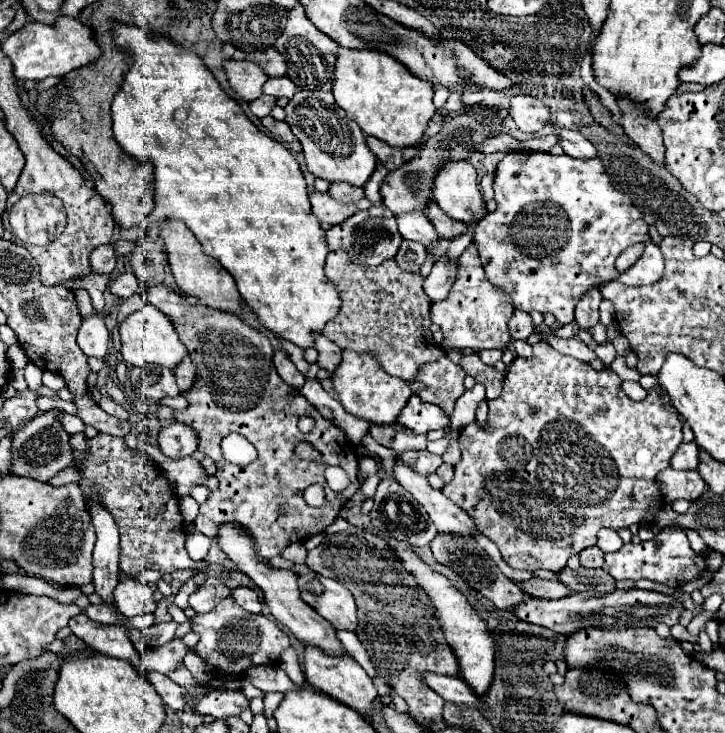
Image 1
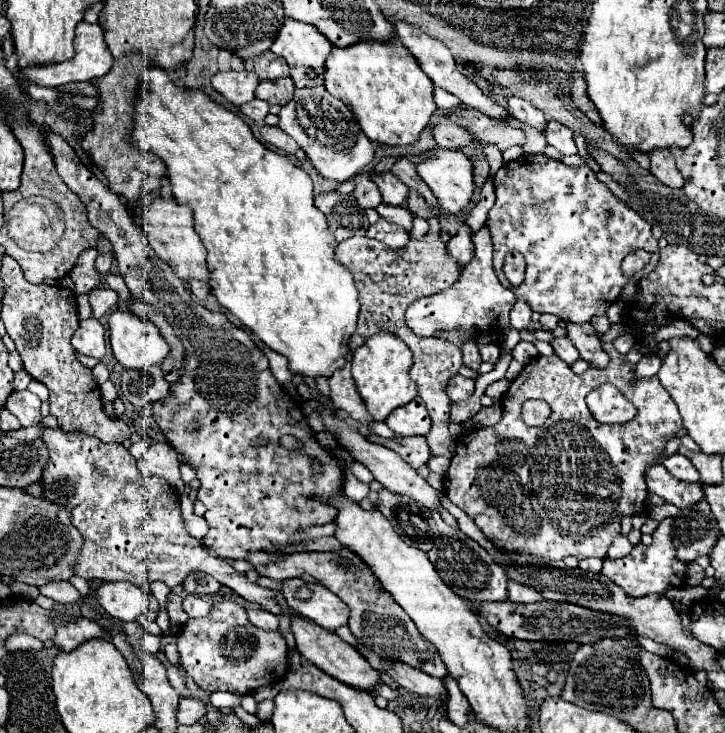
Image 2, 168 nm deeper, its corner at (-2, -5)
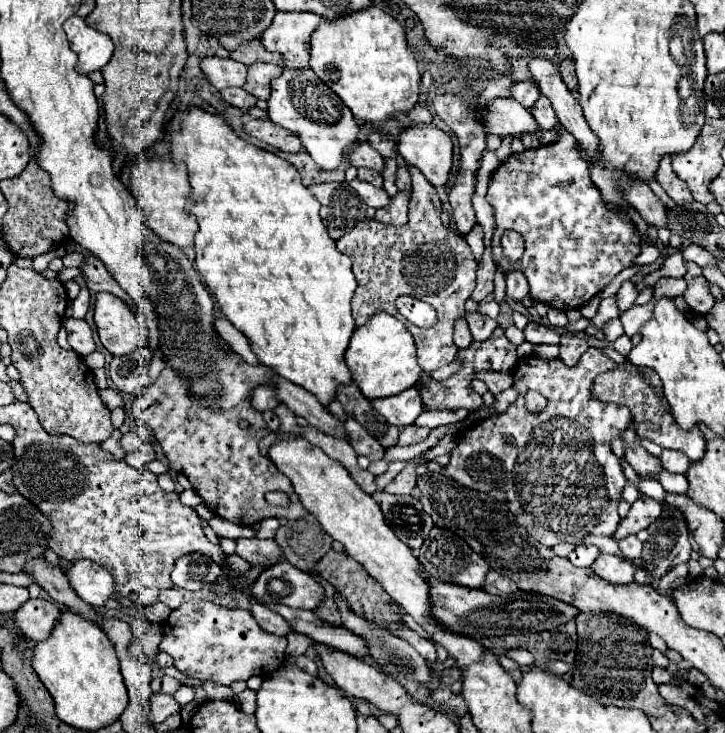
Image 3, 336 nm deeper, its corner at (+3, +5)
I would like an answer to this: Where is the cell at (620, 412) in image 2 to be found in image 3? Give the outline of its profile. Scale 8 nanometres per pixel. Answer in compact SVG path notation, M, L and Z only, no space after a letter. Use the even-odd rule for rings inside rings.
M629 360L623 364L617 364L613 370L607 370L603 374L599 374L595 378L593 384L593 394L605 402L617 402L623 404L631 410L633 414L633 428L635 432L645 438L651 440L655 444L659 444L661 448L671 448L671 450L679 450L683 454L687 454L691 460L699 460L703 458L705 452L705 438L701 434L699 428L691 428L691 430L683 430L681 426L677 426L675 418L663 410L669 410L669 404L665 402L665 396L659 394L653 384L649 384L647 380L643 380L643 374L639 372L637 366L633 366Z

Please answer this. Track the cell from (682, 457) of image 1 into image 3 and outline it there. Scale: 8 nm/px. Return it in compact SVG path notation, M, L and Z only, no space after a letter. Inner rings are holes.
M663 450L661 454L661 466L673 474L685 474L685 470L689 468L689 462L691 460L677 450Z

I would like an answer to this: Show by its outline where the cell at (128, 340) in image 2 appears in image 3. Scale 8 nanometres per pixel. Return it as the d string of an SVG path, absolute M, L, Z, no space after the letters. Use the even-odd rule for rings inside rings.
M99 292L95 298L93 320L101 344L113 356L131 354L143 346L147 330L121 298L115 298L109 292Z

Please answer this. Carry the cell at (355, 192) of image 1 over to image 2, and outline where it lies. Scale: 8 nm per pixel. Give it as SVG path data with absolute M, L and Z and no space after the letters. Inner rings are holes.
M364 172L364 174L358 174L354 178L356 182L356 190L354 190L354 198L358 200L358 204L362 208L376 208L382 204L382 198L380 198L380 190L378 186L370 180L370 174Z

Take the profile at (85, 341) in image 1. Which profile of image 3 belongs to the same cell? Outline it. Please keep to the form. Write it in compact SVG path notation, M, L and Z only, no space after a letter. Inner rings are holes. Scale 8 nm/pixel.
M67 318L65 322L67 334L69 334L69 346L79 354L79 356L87 356L91 352L95 352L95 342L93 342L93 332L89 328L89 324L85 320L75 320L75 318Z

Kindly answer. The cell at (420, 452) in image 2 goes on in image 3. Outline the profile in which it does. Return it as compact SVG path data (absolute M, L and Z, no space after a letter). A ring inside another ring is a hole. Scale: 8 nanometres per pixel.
M411 424L411 426L405 426L405 428L401 428L401 436L399 436L399 444L401 446L409 446L409 444L417 444L417 442L421 442L421 440L425 440L427 436L429 436L429 428L425 428L425 426L415 426L415 424Z

